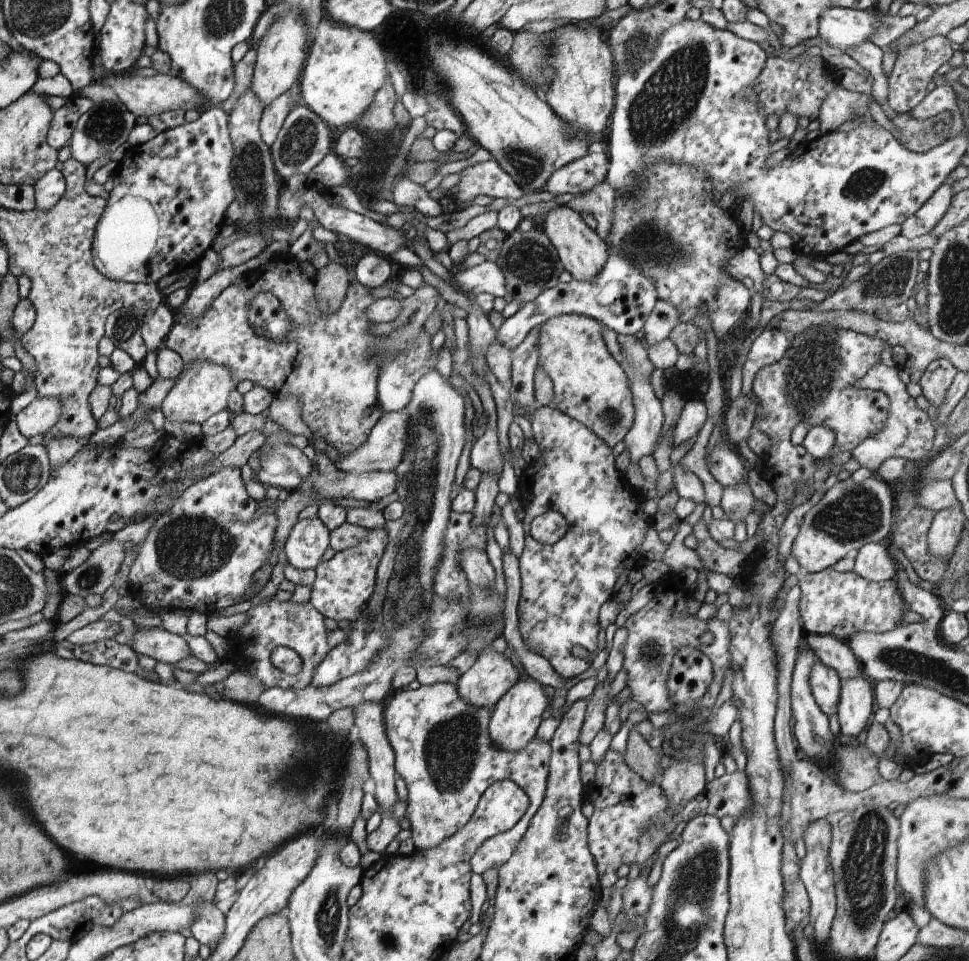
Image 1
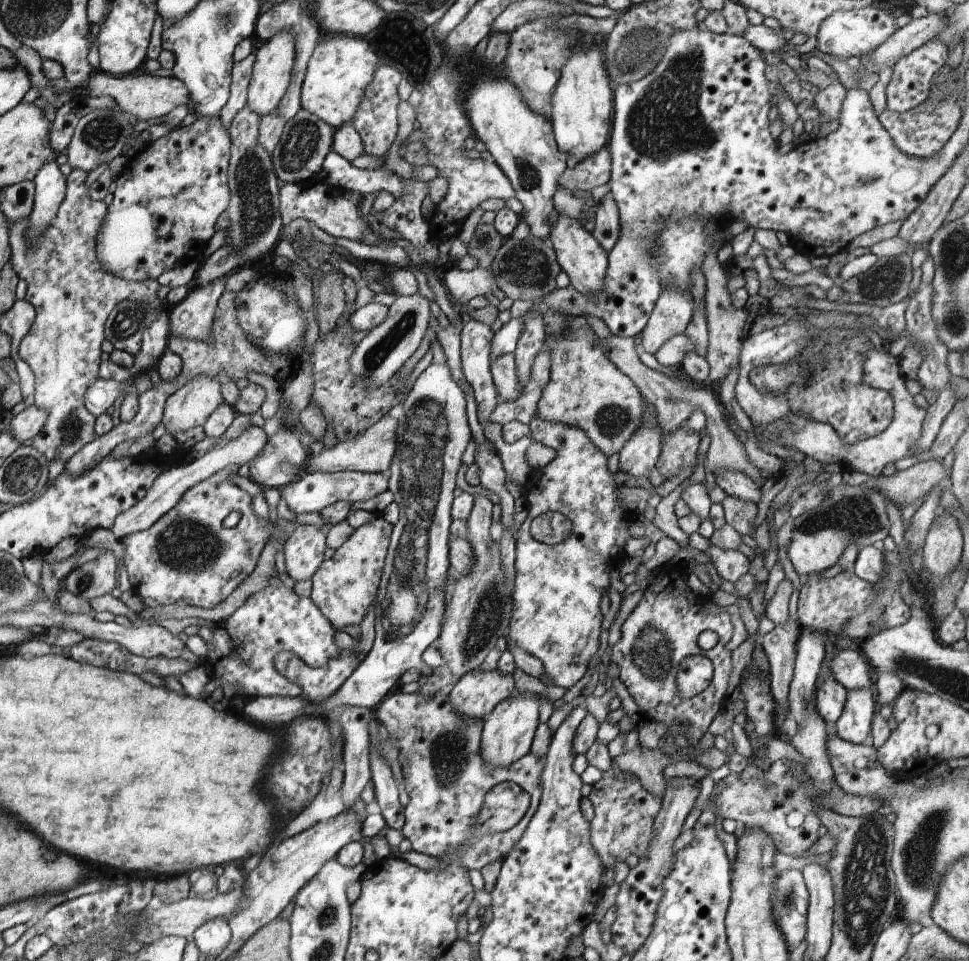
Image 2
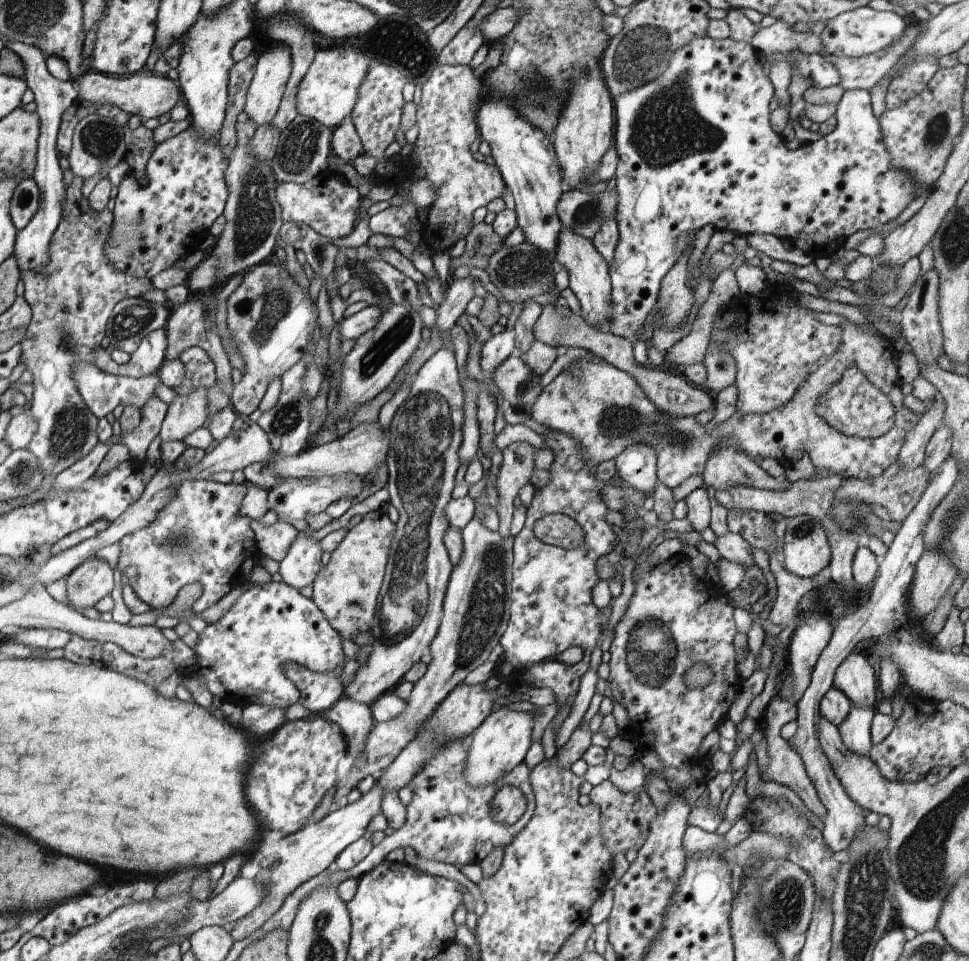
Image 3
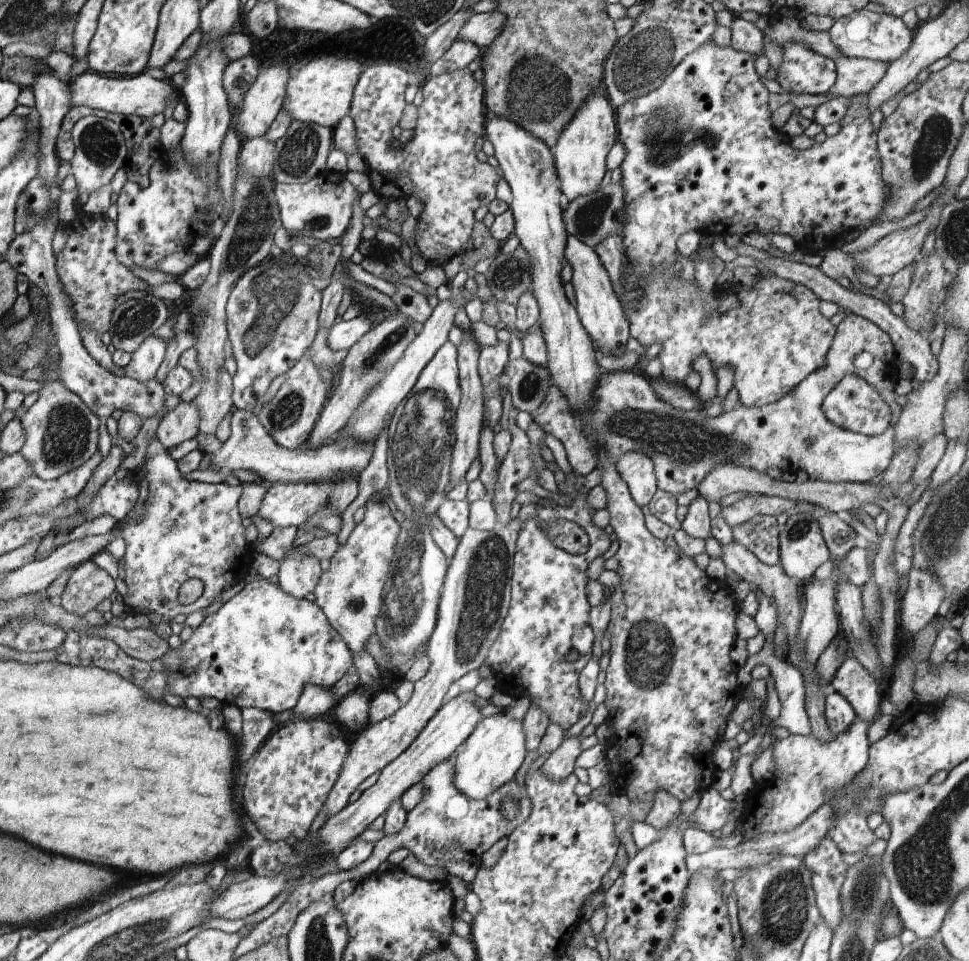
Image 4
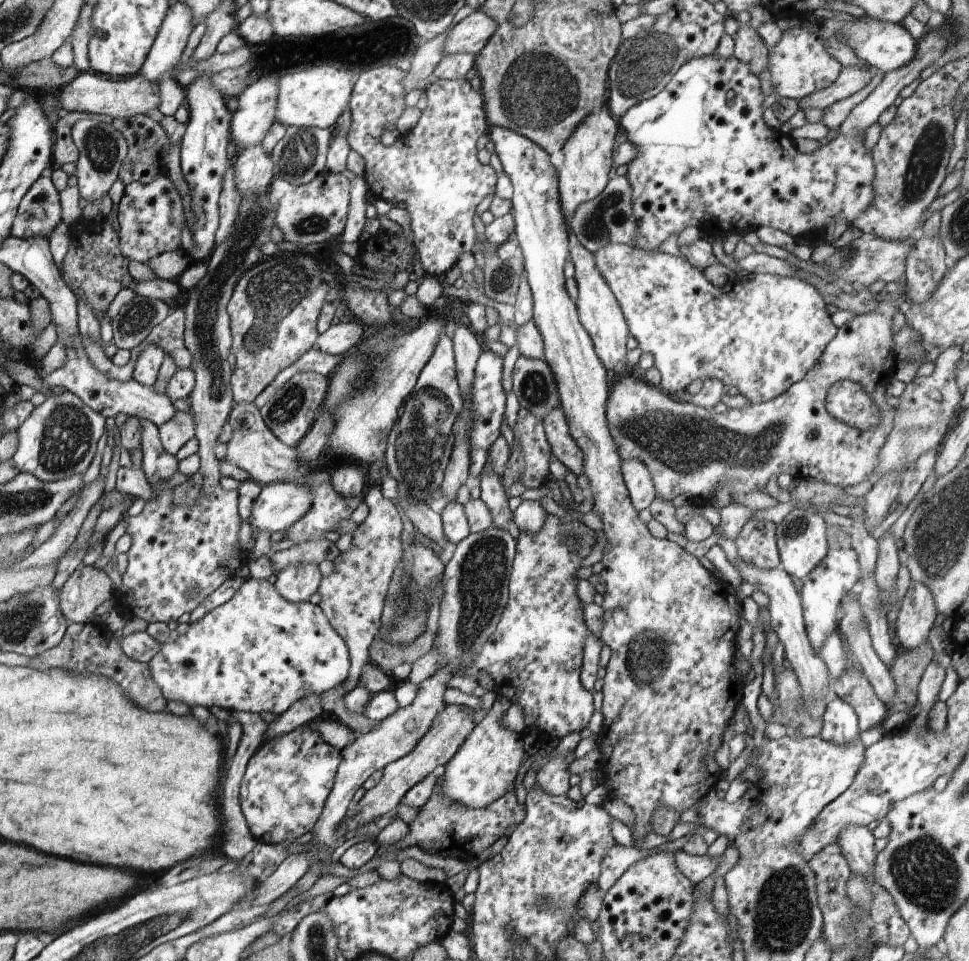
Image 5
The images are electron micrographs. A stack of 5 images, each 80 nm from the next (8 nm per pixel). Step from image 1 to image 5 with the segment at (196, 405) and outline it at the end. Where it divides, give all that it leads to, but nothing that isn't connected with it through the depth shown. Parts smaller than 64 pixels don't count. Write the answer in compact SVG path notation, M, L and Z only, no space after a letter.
M177 411L170 420L158 426L158 432L166 452L175 456L178 450L197 434L194 412Z

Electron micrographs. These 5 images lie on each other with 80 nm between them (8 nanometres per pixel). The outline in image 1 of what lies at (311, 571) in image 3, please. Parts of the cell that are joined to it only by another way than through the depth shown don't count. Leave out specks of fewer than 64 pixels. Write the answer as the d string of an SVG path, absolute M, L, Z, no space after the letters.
M317 517L297 521L284 545L288 564L295 569L316 569L329 547L331 531Z

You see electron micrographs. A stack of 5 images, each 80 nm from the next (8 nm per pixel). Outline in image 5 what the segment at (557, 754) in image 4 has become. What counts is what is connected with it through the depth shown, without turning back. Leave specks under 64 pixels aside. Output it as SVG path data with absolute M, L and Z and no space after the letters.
M574 750L566 755L555 755L548 759L544 766L537 772L537 783L547 792L553 795L567 793L571 788L569 777L570 762L575 759Z

